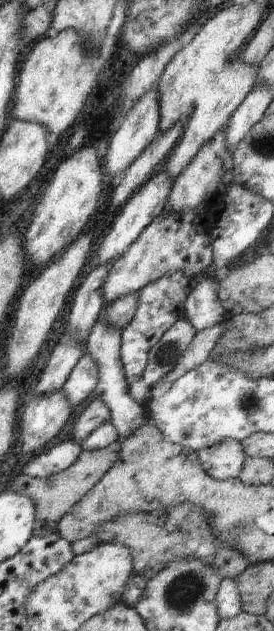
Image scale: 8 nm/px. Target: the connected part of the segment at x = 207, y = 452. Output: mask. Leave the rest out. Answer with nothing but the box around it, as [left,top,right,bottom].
[197,441,247,480]

